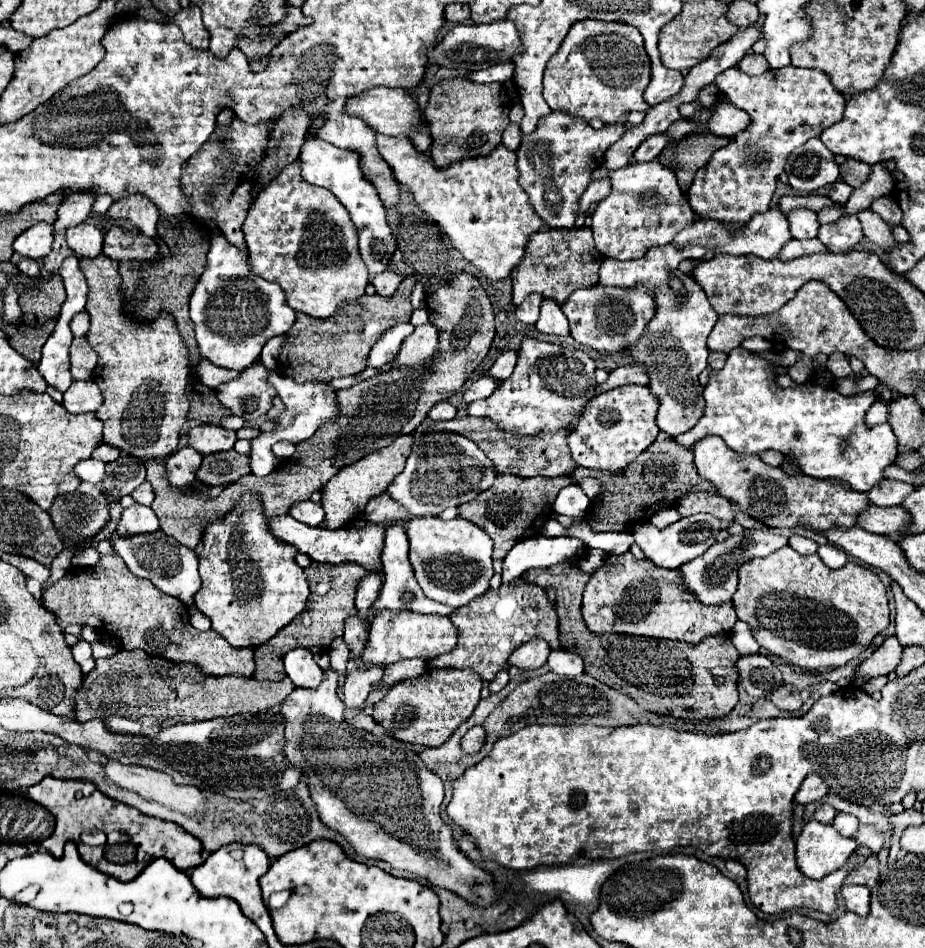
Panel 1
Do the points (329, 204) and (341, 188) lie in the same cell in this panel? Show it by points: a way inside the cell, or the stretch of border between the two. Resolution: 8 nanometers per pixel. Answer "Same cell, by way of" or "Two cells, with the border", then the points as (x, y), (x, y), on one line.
Two cells, with the border (299, 159), (301, 160), (302, 178), (306, 182), (310, 182), (310, 184), (330, 190), (350, 213), (350, 218), (356, 225), (358, 233), (359, 250)

